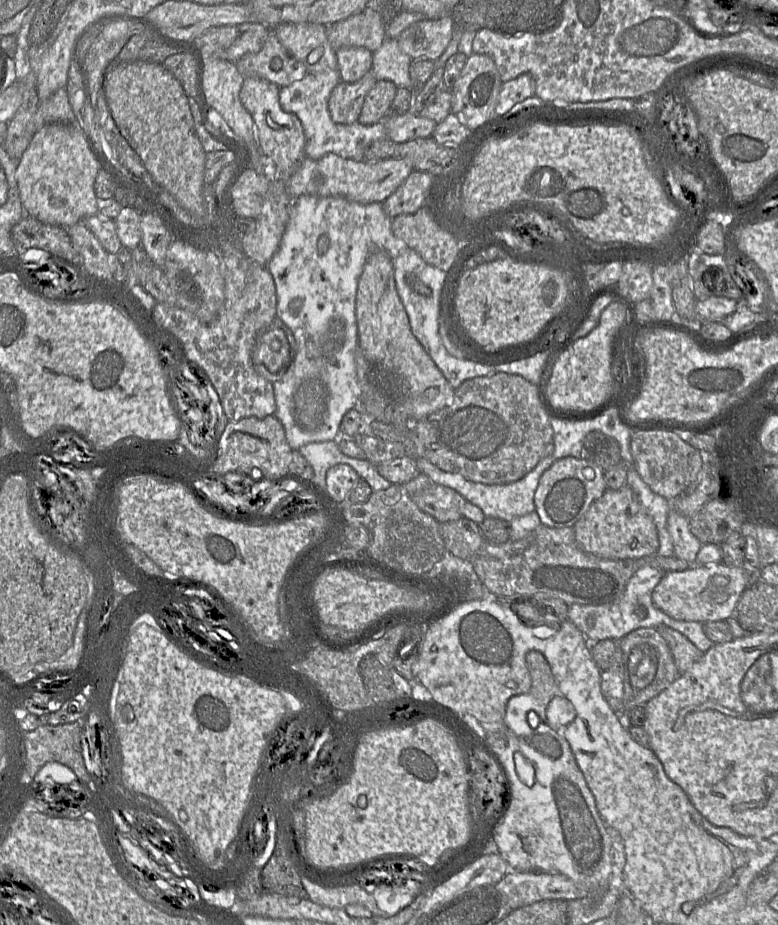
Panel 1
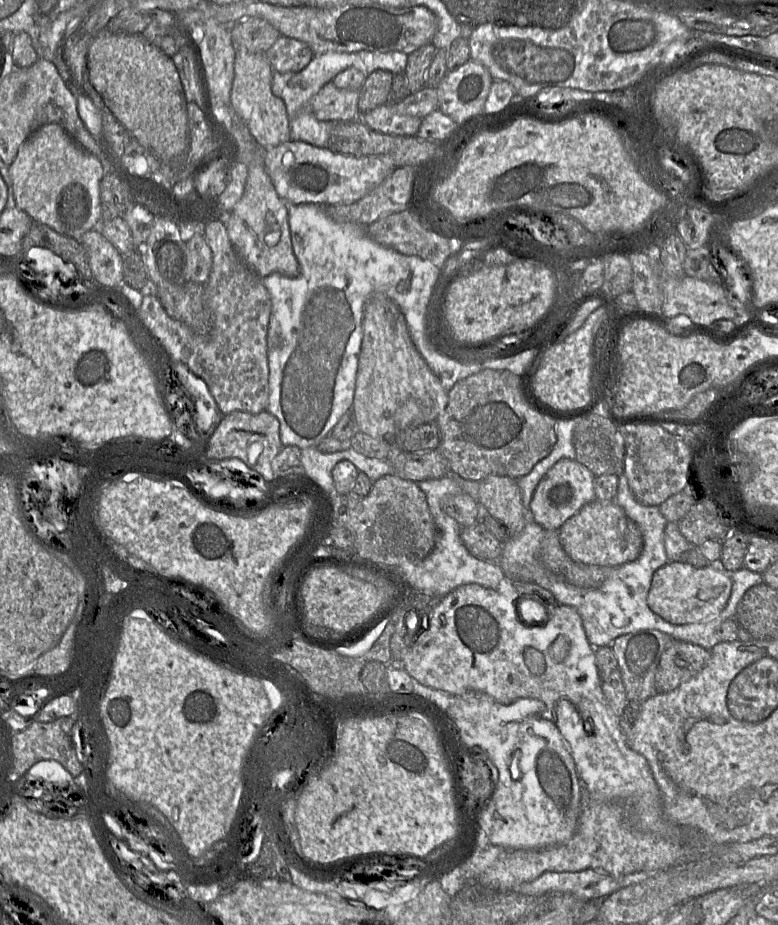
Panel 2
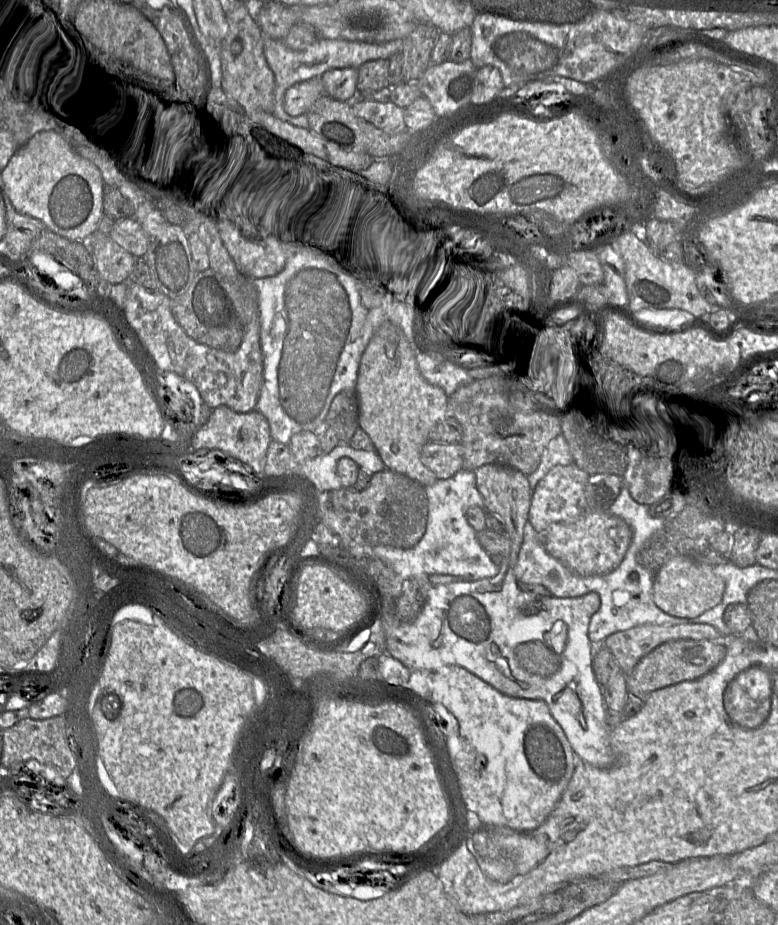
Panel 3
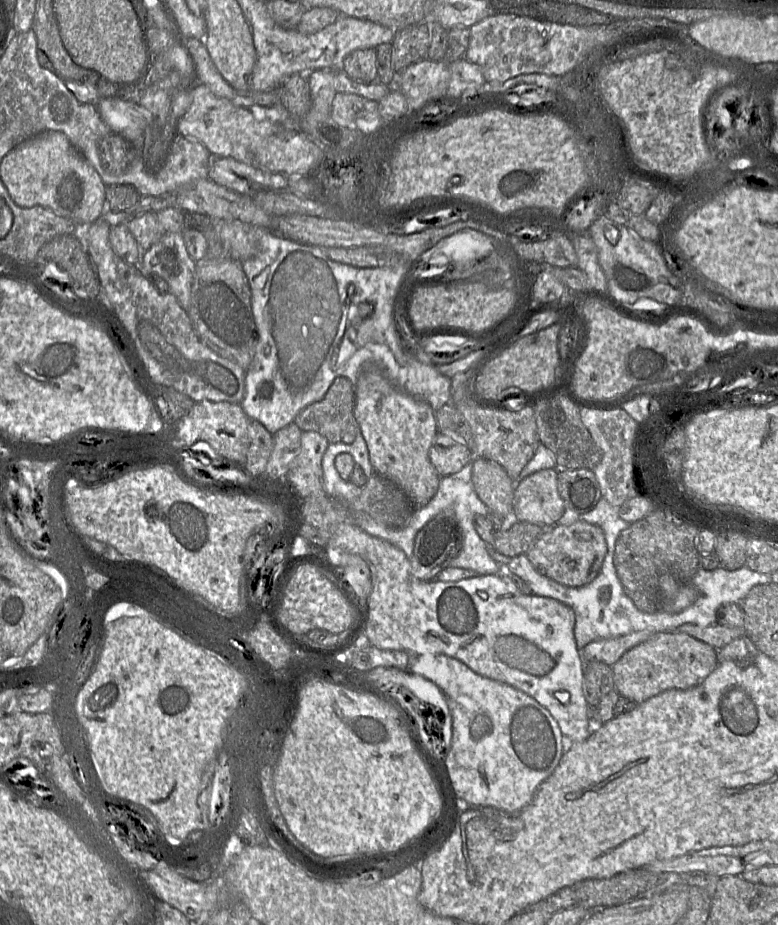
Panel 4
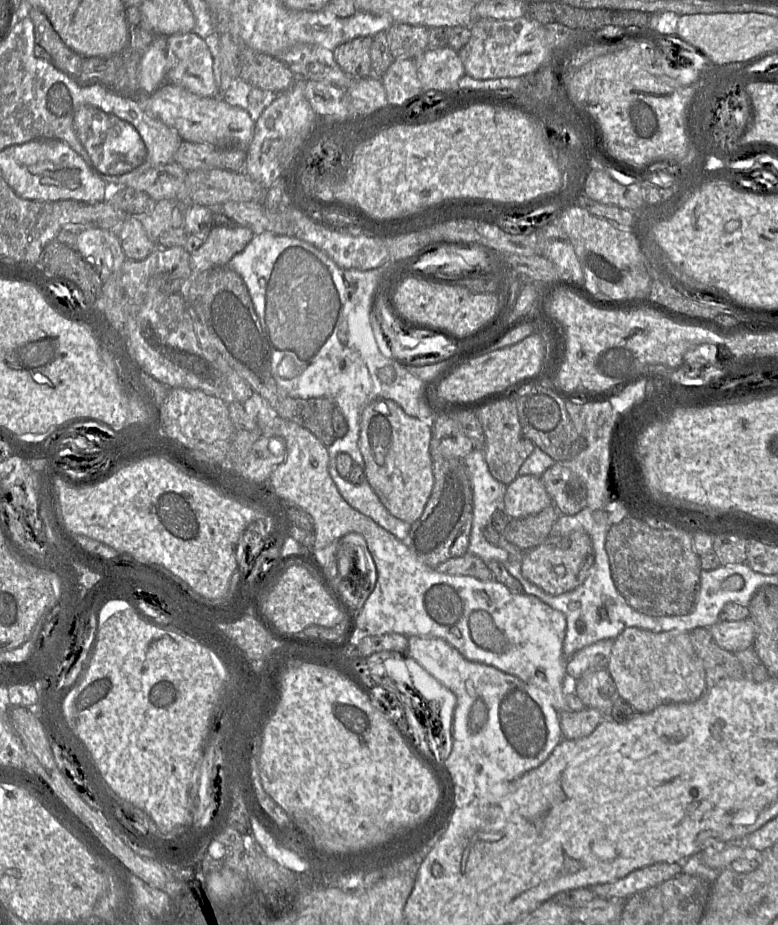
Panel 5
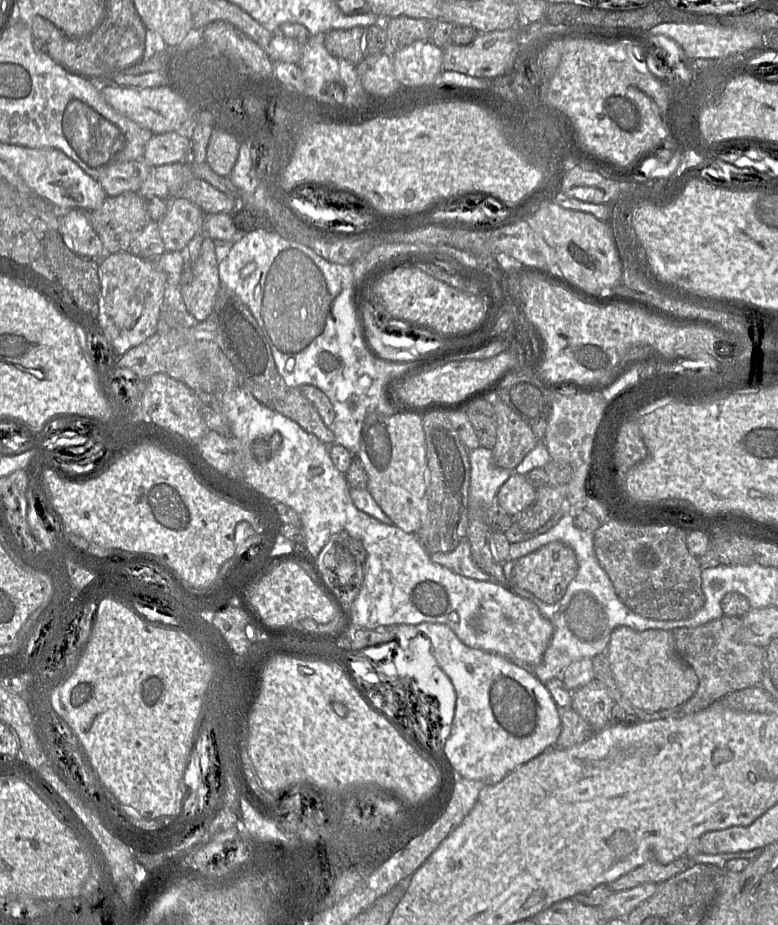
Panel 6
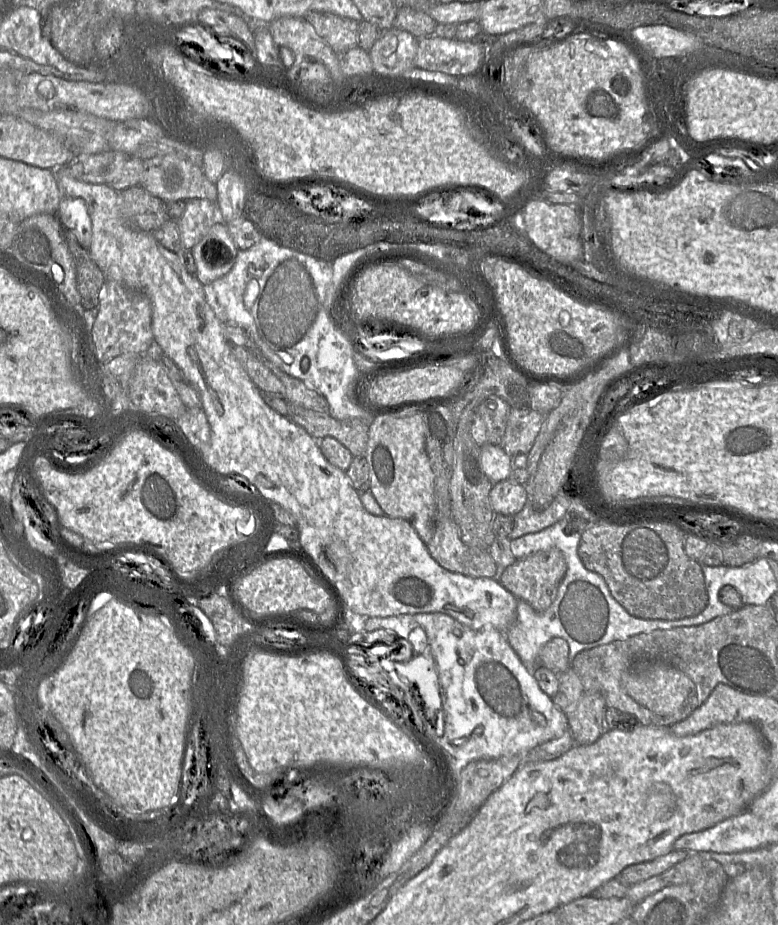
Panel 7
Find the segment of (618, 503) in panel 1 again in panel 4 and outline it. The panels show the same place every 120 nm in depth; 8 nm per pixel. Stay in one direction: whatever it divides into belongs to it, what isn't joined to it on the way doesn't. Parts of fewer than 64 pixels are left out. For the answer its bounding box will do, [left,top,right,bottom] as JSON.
[526,520,607,587]

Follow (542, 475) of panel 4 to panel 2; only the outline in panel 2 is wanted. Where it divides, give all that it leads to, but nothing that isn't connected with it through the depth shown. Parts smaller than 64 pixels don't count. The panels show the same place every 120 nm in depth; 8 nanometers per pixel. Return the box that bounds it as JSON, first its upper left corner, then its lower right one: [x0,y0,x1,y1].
[532,459,595,531]

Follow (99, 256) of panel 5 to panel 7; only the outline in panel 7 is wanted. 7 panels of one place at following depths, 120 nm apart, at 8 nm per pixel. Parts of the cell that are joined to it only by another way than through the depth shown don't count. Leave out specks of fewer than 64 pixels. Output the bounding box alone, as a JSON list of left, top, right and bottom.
[57,196,92,248]

